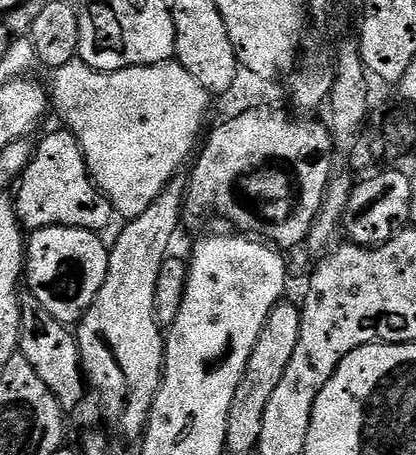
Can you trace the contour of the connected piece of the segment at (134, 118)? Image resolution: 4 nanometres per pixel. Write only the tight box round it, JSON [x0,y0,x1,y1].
[49,58,209,221]

